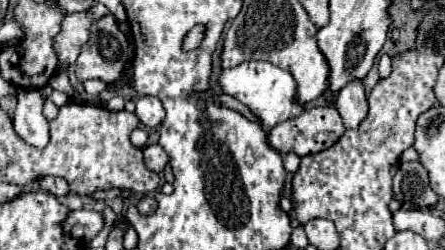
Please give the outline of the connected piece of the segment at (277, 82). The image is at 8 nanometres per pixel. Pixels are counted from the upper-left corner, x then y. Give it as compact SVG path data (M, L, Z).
M251 60L251 62L243 62L229 70L221 70L217 78L217 86L223 94L229 94L237 98L239 102L243 102L253 112L253 116L259 120L259 126L263 128L263 132L269 132L277 124L289 118L297 118L301 116L301 112L305 112L303 104L297 102L297 82L293 80L293 74L269 62Z

